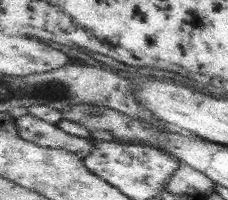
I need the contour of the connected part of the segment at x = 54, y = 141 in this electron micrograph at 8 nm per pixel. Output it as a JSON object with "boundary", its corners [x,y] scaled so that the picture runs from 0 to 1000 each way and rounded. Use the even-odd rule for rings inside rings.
{"boundary":[[[127,565],[75,590],[70,630],[88,685],[123,710],[180,720],[193,740],[276,740],[329,760],[351,790],[368,795],[417,760],[417,720],[399,690],[316,680],[316,670],[263,650],[246,620],[175,600],[175,590]]]}

